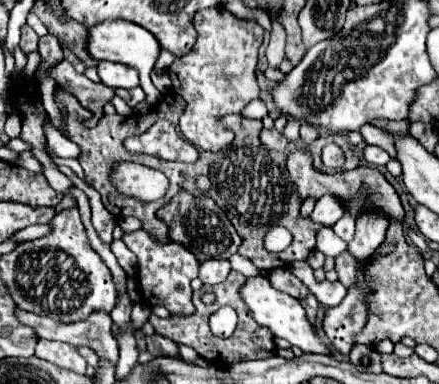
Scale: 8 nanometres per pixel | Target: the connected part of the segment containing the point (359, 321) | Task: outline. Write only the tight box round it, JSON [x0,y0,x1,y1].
[323,288,367,356]

